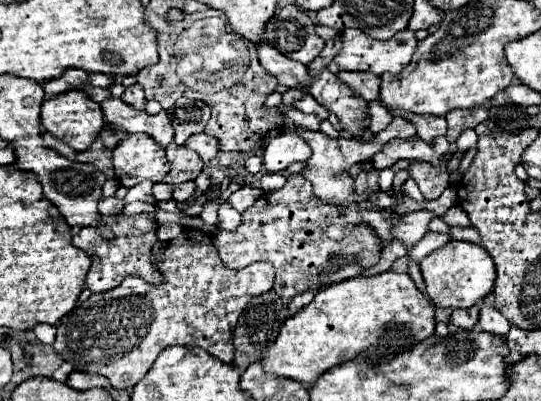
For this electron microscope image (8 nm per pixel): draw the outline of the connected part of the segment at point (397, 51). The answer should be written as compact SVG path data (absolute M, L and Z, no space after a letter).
M345 29L343 31L343 47L341 51L335 55L335 63L343 69L343 71L369 71L375 75L383 75L383 73L391 73L397 75L403 71L405 63L409 63L415 47L417 47L417 39L415 33L405 29L401 33L397 33L393 39L389 41L377 41L371 39L369 35L365 35L361 29Z

